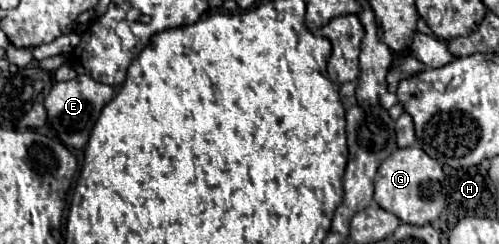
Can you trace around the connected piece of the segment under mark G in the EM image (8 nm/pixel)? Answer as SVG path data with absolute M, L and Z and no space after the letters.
M405 147L391 153L377 169L375 175L375 201L399 215L403 223L425 225L433 223L445 207L445 193L443 193L443 169L441 165L431 159L421 147Z

